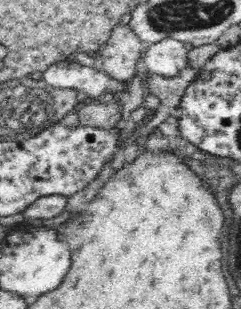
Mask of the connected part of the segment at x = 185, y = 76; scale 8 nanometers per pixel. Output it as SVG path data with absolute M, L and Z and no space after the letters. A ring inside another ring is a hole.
M187 66L183 71L171 77L165 77L148 70L144 74L144 87L149 89L151 94L158 96L162 104L170 108L177 107L179 98L185 88L194 80L196 70Z

